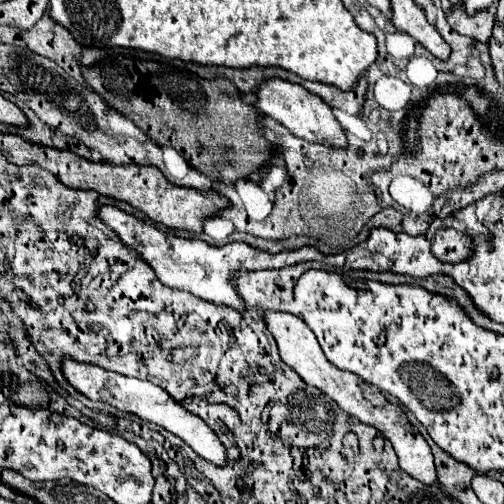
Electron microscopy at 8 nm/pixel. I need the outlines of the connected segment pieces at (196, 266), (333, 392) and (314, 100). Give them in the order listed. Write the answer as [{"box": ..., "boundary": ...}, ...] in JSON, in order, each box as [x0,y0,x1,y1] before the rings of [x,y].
[{"box":[96,206,296,310],"boundary":[[[100,206],[96,212],[96,218],[106,224],[126,246],[130,246],[142,260],[156,272],[158,280],[176,290],[186,290],[202,300],[214,302],[214,304],[226,304],[236,310],[242,310],[242,302],[232,298],[232,282],[230,276],[238,270],[266,270],[266,268],[284,268],[292,266],[296,260],[294,250],[282,250],[278,254],[270,254],[266,250],[254,248],[246,242],[232,242],[224,246],[210,246],[202,240],[184,240],[178,236],[172,236],[168,232],[156,230],[154,226],[144,224],[142,220],[122,212],[116,206]]]},{"box":[266,312,436,484],"boundary":[[[266,312],[266,326],[272,332],[272,336],[276,338],[278,350],[280,350],[280,358],[284,360],[284,364],[288,364],[306,384],[320,388],[328,398],[332,398],[344,412],[348,412],[350,416],[358,418],[360,422],[374,426],[384,438],[388,438],[398,454],[400,460],[400,468],[410,474],[412,478],[424,482],[424,484],[436,484],[436,470],[434,470],[434,462],[432,462],[432,452],[428,442],[422,438],[422,434],[408,422],[406,414],[402,412],[400,406],[390,404],[382,392],[374,386],[364,384],[358,376],[352,376],[350,372],[344,370],[336,370],[336,366],[332,366],[324,354],[322,348],[316,340],[316,336],[312,334],[312,330],[304,324],[304,320],[292,316],[292,314],[280,314],[280,312]]]},{"box":[256,78,346,146],"boundary":[[[268,78],[262,80],[256,86],[256,108],[286,126],[294,136],[304,138],[308,142],[318,142],[318,144],[330,144],[330,146],[346,146],[346,136],[334,114],[330,112],[330,106],[316,94],[308,92],[300,84],[292,84],[282,78]]]}]

